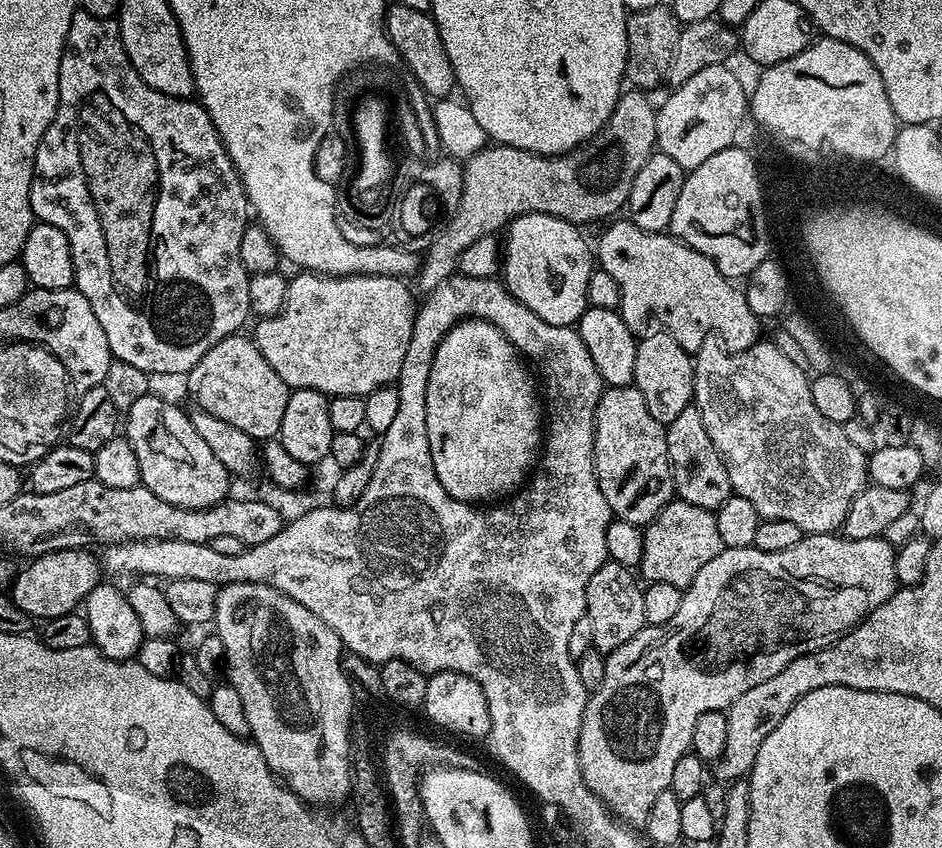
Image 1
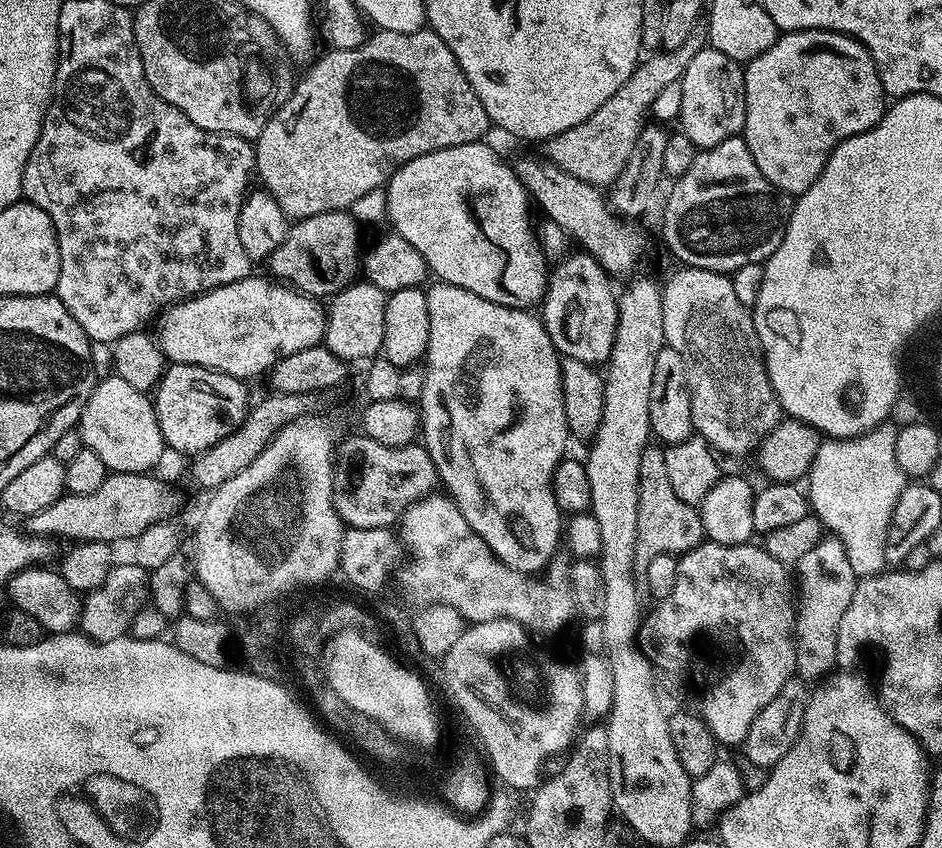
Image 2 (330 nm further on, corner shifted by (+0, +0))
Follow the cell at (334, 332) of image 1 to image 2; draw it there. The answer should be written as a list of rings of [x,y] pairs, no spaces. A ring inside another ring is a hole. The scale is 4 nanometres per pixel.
[[[249,274],[238,282],[218,286],[214,290],[192,297],[191,300],[182,300],[171,305],[159,321],[161,324],[158,343],[164,352],[165,361],[212,368],[214,371],[248,382],[251,376],[263,377],[281,356],[317,347],[324,339],[326,323],[326,312],[321,301],[305,296],[283,282],[273,282],[267,275],[256,275]]]

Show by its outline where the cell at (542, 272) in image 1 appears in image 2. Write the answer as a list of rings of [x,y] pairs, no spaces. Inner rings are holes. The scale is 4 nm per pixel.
[[[477,142],[475,144],[463,144],[462,146],[450,146],[449,148],[443,148],[442,150],[434,150],[430,154],[422,154],[422,158],[414,158],[410,162],[406,162],[406,166],[402,166],[399,170],[397,170],[394,175],[392,175],[388,183],[386,185],[386,220],[387,223],[392,223],[391,231],[395,233],[395,235],[401,236],[402,238],[406,238],[406,242],[410,242],[410,246],[414,246],[414,250],[418,250],[418,254],[422,254],[422,258],[426,258],[426,262],[428,263],[429,273],[437,281],[453,284],[454,286],[462,286],[462,290],[470,290],[474,294],[478,294],[478,298],[486,298],[490,302],[498,302],[502,306],[510,306],[511,308],[523,308],[525,310],[532,310],[543,301],[544,292],[548,288],[548,278],[550,275],[550,265],[547,260],[545,260],[544,255],[542,254],[542,250],[540,249],[540,242],[537,236],[537,233],[534,231],[534,224],[532,228],[532,216],[528,213],[528,204],[530,205],[530,197],[528,195],[527,188],[521,184],[520,179],[516,177],[515,171],[511,167],[508,168],[506,165],[500,161],[500,156],[495,152],[492,148],[487,148],[487,143]]]

